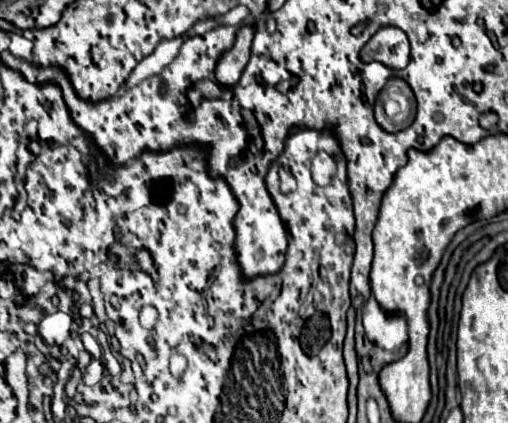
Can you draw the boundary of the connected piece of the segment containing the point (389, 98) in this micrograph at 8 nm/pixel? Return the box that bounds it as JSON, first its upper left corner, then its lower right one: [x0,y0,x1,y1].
[376,76,416,132]

